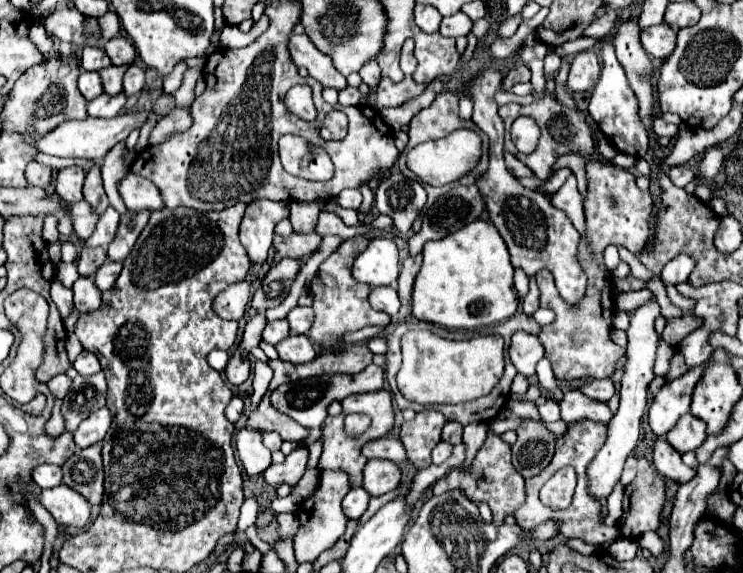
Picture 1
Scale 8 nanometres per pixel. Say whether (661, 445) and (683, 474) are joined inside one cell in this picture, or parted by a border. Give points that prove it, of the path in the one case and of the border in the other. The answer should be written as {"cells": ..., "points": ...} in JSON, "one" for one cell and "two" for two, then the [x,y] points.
{"cells":"one","points":[[666,462]]}

